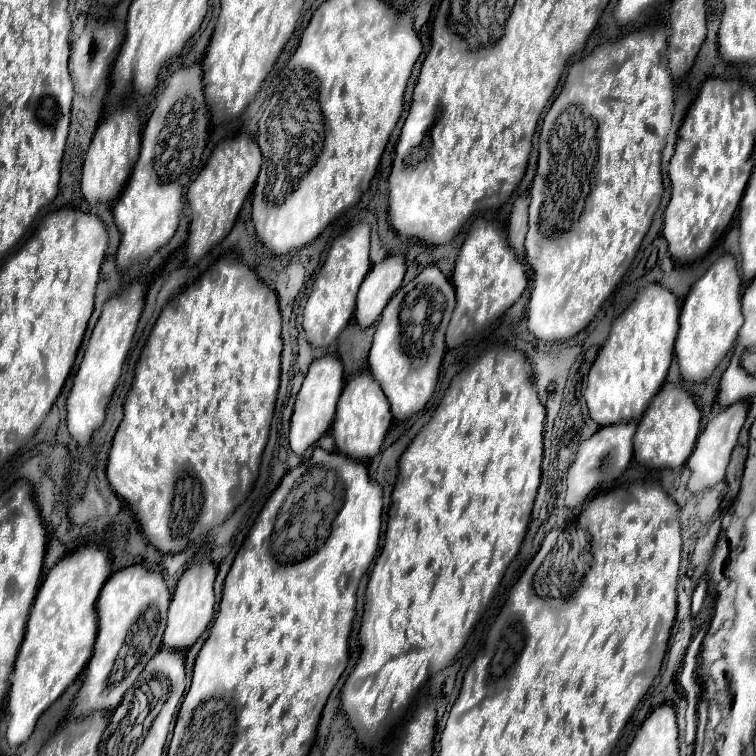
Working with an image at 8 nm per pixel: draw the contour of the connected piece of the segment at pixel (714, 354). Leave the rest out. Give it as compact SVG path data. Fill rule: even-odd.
M723 254L711 268L691 286L679 316L679 334L675 342L675 356L683 380L701 382L713 374L717 364L731 350L739 328L743 326L741 314L741 278L737 274L735 258Z

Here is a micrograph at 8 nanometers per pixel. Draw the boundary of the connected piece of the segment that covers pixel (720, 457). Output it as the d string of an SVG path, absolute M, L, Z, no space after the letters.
M739 400L739 404L731 404L731 408L725 408L713 420L709 420L705 430L699 434L695 450L687 460L687 466L689 466L691 474L693 474L689 478L689 486L687 486L691 492L701 492L705 488L711 488L711 486L715 486L717 482L721 482L725 478L725 468L729 464L731 450L737 444L737 436L739 436L739 430L743 426L743 422L745 422L747 408L749 406L747 406L745 400Z

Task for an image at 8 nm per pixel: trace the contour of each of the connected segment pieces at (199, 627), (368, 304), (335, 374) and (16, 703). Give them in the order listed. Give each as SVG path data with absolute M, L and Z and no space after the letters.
M197 558L181 574L181 578L177 582L177 588L173 592L173 598L171 598L167 628L165 628L165 634L163 634L163 644L167 648L187 650L207 630L209 622L213 620L213 606L215 606L213 582L215 582L215 576L217 576L217 568L207 558Z
M391 254L383 262L373 264L357 294L355 320L361 328L369 328L379 318L391 296L399 290L403 276L405 276L403 254Z
M323 356L311 362L309 372L301 384L301 390L297 394L293 416L291 416L291 430L289 430L289 446L295 454L305 454L331 426L337 400L343 390L343 364L337 356Z
M109 544L83 546L61 558L45 576L31 608L25 640L19 648L11 674L11 720L7 728L9 746L19 746L31 736L37 718L77 680L91 658L97 636L95 602L103 584L111 576L111 562L113 554Z

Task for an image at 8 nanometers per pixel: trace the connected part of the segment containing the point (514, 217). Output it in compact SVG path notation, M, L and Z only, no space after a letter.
M521 194L511 210L511 218L509 218L509 244L515 248L515 252L519 254L519 258L525 256L525 234L527 234L527 208L529 208L529 196Z

